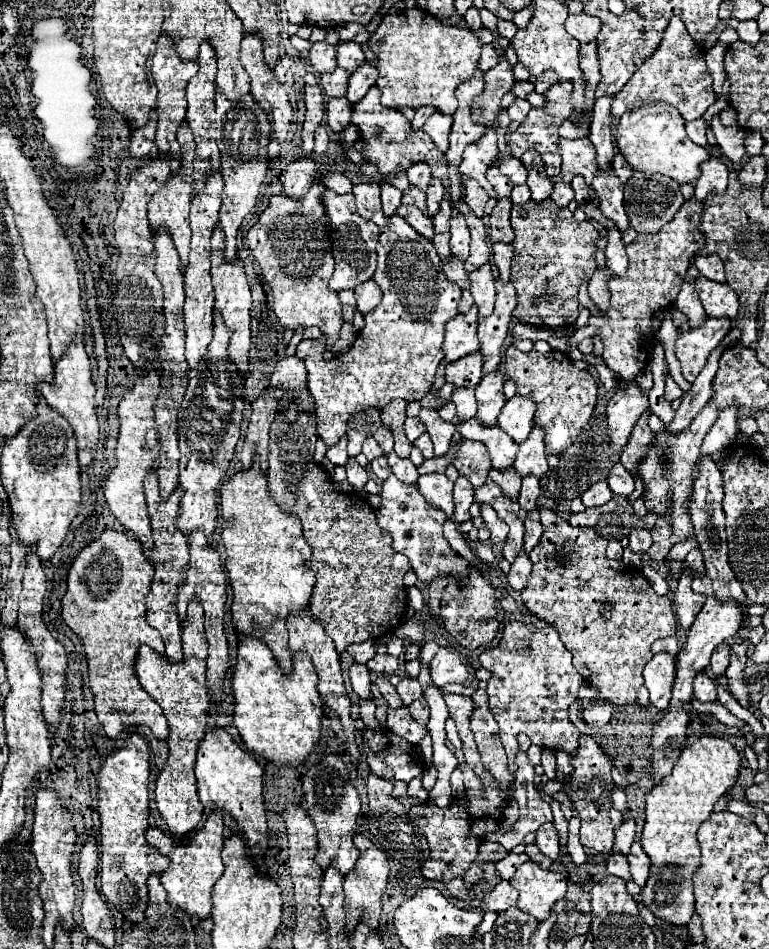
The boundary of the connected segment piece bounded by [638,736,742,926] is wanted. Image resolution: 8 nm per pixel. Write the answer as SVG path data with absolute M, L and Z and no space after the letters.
M700 736L682 750L672 774L646 794L646 824L640 844L648 854L652 868L638 900L646 902L654 916L676 926L686 926L694 914L692 876L700 868L696 832L700 824L708 820L718 798L734 786L740 766L742 754L728 738Z

